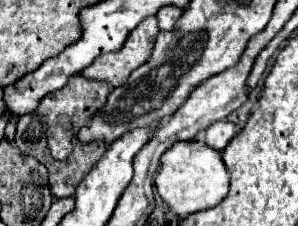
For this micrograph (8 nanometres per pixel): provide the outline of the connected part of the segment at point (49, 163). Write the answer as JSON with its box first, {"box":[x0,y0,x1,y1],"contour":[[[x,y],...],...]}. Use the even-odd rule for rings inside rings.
{"box":[16,74,110,198],"contour":[[[82,74],[72,76],[60,92],[52,92],[40,100],[36,112],[28,116],[20,116],[18,130],[16,130],[16,144],[22,152],[36,156],[42,164],[46,164],[50,176],[50,188],[58,198],[72,196],[76,192],[76,186],[80,180],[92,170],[92,164],[100,160],[100,156],[106,152],[104,144],[92,144],[82,146],[78,136],[78,130],[88,124],[90,116],[100,110],[106,102],[106,96],[110,92],[110,84],[104,84],[100,80],[88,80]]]}

